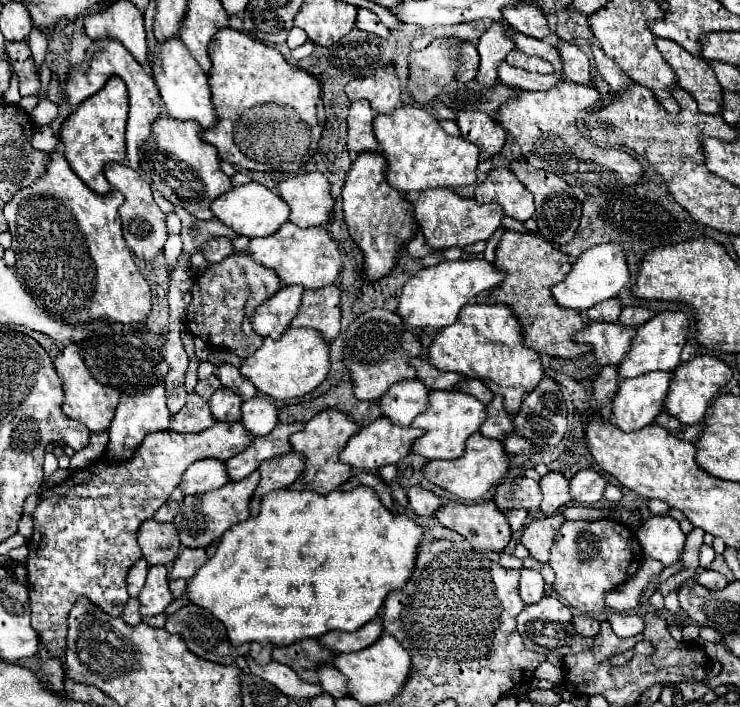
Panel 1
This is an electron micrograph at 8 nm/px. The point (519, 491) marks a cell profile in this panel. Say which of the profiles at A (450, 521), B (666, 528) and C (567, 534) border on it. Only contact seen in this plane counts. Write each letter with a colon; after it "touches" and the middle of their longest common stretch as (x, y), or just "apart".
A: touches (497, 506)
B: apart
C: apart

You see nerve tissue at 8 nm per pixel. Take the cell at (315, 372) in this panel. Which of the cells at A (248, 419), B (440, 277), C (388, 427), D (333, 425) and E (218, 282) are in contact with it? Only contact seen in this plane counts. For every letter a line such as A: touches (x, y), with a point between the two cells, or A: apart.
A: touches (266, 395)
B: apart
C: apart
D: apart
E: touches (255, 351)

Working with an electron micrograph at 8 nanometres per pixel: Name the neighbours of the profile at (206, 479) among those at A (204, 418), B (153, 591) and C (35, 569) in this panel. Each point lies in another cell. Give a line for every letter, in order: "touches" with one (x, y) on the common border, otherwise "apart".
A: apart
B: apart
C: touches (195, 461)

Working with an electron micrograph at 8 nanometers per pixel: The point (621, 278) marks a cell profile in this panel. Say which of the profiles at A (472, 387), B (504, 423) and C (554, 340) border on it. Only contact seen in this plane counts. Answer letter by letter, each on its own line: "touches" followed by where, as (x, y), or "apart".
A: apart
B: apart
C: touches (554, 297)

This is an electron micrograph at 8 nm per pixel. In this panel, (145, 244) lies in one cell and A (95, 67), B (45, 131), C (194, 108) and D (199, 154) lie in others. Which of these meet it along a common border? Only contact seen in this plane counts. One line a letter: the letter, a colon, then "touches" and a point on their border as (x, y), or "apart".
A: touches (131, 167)
B: apart
C: apart
D: touches (145, 175)

